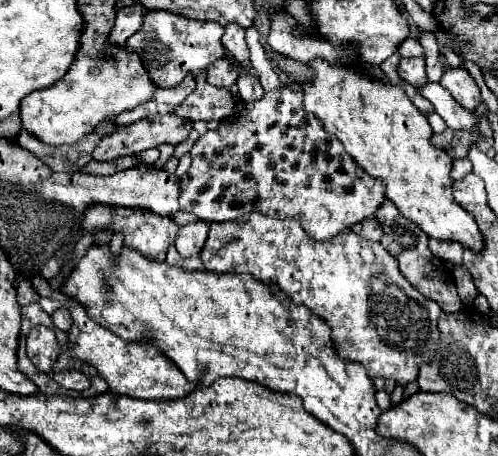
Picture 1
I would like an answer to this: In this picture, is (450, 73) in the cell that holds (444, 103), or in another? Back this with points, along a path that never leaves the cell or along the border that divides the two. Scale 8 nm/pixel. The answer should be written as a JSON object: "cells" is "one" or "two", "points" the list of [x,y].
{"cells":"two","points":[[438,83],[443,88],[446,88],[449,94],[463,108],[474,112]]}

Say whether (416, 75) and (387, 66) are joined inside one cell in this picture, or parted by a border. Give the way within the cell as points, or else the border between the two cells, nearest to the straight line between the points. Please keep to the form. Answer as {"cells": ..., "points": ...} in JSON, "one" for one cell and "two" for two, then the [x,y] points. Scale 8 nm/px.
{"cells":"two","points":[[402,57],[401,60],[399,60],[397,72],[403,80]]}

